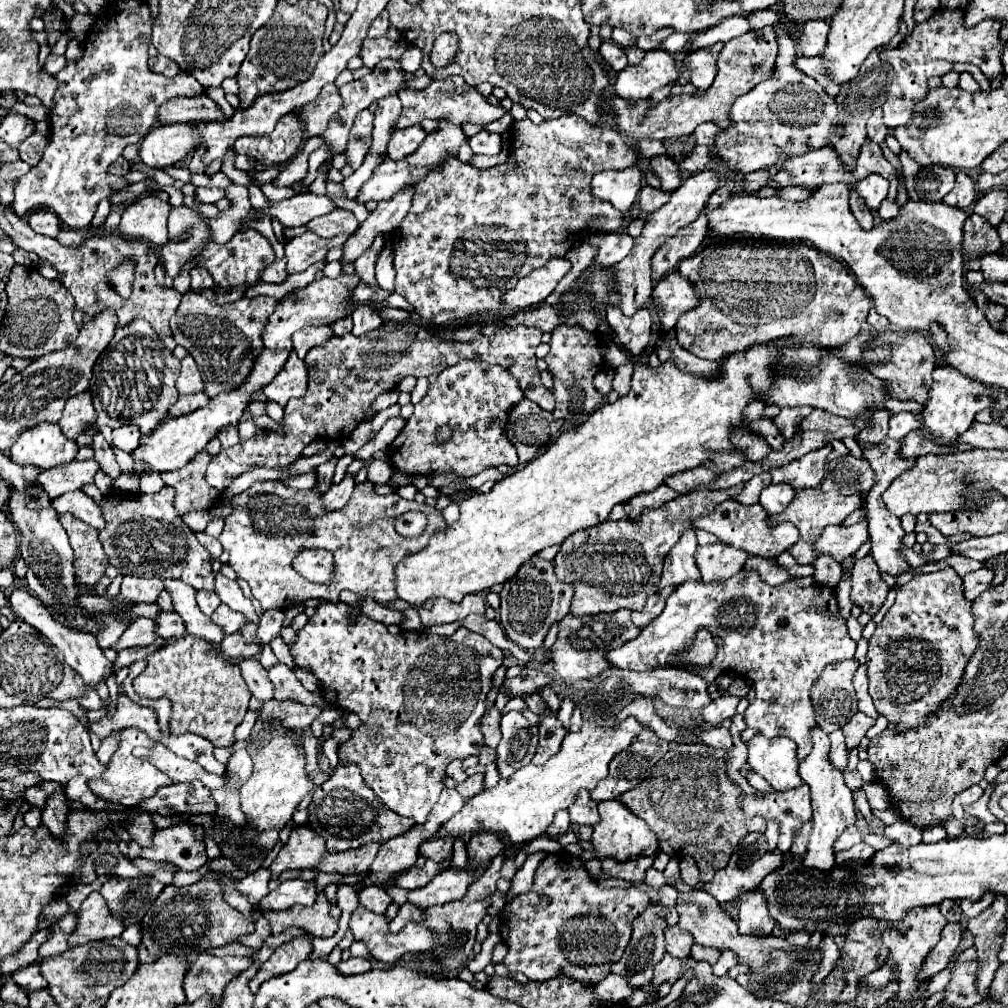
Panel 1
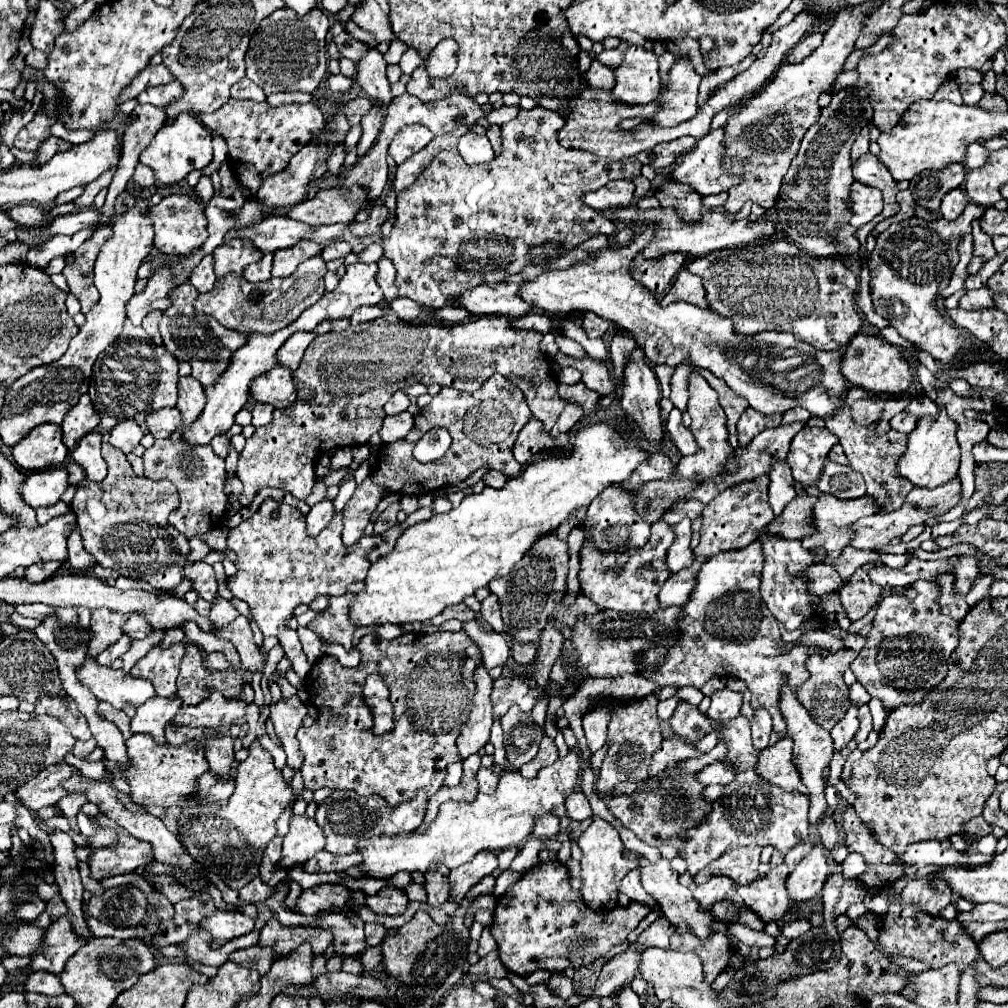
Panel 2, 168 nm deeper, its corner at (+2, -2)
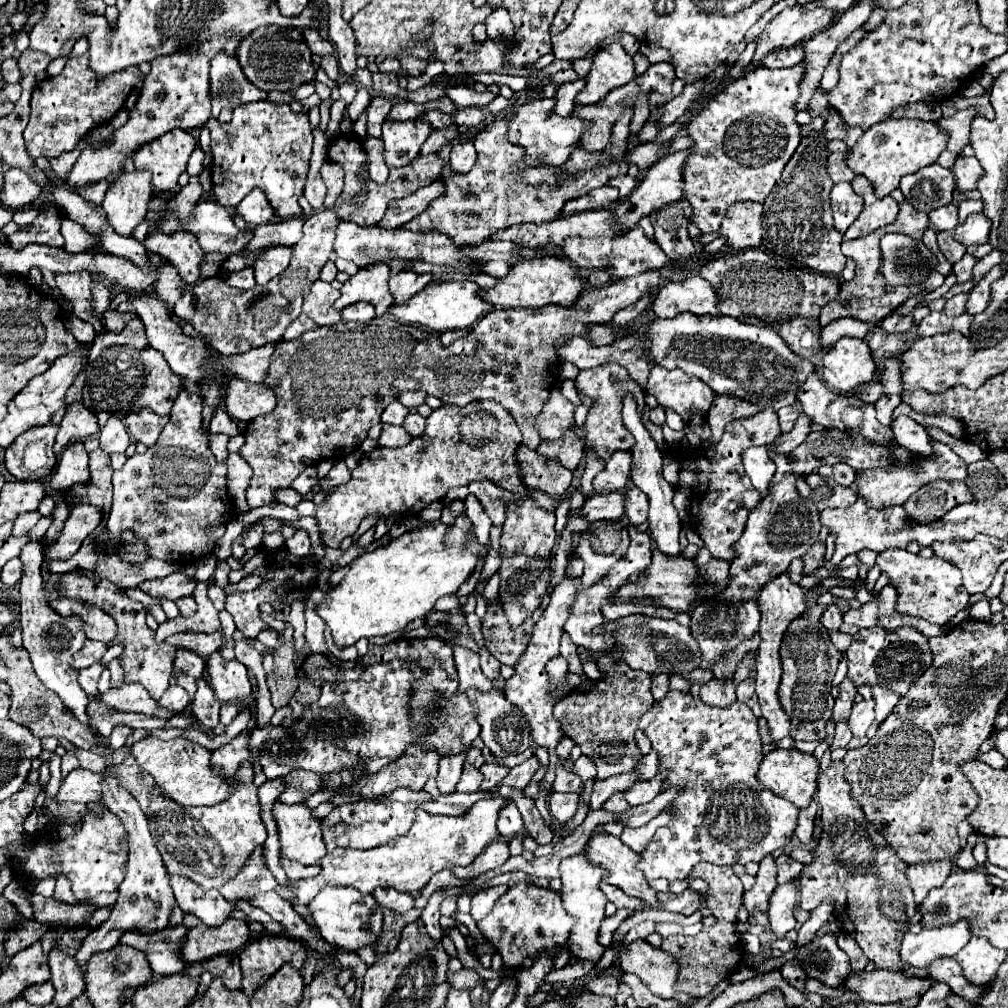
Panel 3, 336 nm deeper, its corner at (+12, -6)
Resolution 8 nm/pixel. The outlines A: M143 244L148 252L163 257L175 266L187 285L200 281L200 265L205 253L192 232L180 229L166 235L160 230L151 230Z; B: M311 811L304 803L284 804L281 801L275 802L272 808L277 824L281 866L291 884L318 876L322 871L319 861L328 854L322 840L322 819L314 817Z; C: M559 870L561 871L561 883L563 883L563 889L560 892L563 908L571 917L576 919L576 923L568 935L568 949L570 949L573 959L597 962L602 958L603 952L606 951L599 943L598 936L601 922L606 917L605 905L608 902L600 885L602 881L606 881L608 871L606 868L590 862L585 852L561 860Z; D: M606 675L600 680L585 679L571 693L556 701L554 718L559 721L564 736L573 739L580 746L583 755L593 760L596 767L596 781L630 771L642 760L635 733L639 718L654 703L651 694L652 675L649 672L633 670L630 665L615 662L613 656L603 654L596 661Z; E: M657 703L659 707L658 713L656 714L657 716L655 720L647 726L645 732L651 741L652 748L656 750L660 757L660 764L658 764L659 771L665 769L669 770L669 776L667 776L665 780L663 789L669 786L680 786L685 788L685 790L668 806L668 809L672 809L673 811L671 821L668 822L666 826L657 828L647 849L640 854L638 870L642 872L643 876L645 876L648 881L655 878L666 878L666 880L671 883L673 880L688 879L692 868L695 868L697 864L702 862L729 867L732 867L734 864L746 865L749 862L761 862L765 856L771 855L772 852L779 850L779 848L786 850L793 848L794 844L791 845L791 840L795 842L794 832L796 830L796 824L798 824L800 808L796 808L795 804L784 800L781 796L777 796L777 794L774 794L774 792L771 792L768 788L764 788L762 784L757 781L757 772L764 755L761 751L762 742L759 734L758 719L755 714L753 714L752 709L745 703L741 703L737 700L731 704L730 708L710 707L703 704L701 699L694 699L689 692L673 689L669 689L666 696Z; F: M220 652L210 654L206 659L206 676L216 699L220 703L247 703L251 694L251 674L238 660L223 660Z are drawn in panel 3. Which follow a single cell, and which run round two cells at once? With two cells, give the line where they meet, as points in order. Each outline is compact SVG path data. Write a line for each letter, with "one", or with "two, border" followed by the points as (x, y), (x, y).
A: one
B: two, border (280, 859), (291, 859), (304, 864), (318, 863)
C: one
D: one
E: one
F: one

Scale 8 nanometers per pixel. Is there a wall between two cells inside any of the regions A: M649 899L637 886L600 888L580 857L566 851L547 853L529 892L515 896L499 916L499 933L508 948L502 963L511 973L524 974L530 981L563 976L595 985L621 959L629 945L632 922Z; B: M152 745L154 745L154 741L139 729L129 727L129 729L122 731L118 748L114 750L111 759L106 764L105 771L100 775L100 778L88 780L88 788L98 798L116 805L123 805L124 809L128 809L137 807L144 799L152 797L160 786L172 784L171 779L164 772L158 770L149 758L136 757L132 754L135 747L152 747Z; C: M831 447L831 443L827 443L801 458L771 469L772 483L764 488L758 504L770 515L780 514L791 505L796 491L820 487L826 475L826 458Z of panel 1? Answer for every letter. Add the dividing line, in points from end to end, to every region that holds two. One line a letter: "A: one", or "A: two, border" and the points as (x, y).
A: one
B: one
C: two, border (772, 483), (788, 484), (795, 491)

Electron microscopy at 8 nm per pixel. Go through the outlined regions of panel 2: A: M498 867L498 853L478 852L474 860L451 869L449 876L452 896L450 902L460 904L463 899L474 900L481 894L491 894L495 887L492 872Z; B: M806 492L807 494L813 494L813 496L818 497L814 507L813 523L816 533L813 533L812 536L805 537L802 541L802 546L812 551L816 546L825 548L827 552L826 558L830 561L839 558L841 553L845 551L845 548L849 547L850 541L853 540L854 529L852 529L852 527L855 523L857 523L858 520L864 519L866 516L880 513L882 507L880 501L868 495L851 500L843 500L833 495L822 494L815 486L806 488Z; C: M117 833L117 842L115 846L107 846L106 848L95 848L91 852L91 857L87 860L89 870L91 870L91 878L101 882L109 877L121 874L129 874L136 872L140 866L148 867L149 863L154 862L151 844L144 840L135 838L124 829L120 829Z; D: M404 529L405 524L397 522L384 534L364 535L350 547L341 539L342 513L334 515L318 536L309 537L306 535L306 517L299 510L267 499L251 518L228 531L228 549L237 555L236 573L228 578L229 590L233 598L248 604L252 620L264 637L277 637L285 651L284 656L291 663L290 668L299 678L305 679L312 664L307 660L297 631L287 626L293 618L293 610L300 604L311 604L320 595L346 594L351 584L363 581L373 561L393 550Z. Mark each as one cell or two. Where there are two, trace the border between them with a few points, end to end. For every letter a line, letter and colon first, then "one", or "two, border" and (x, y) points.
A: two, border (489, 875), (479, 879), (465, 894), (466, 898)
B: one
C: one
D: one

